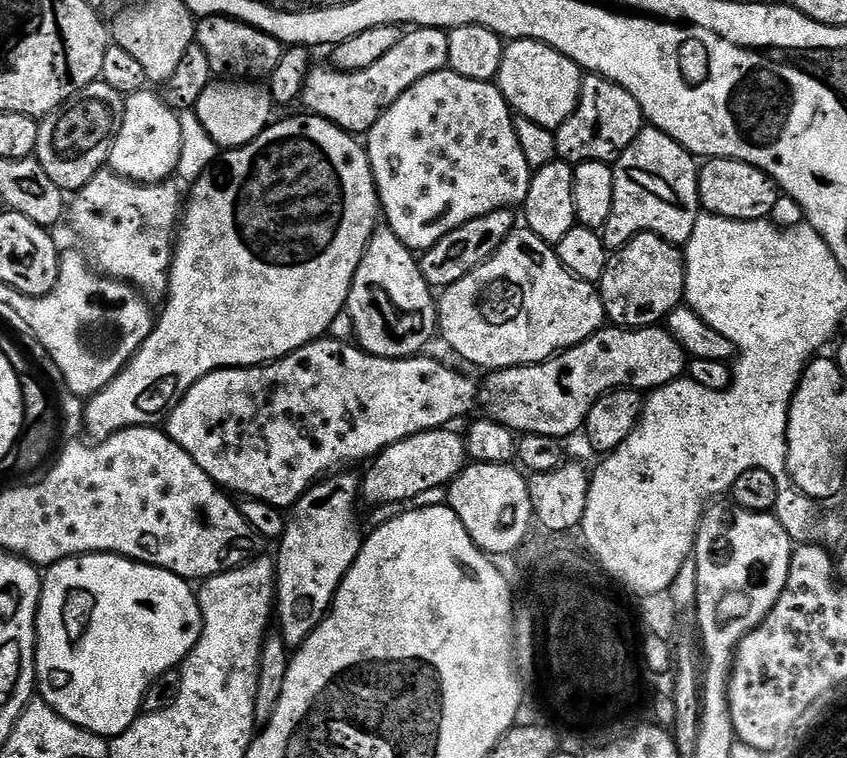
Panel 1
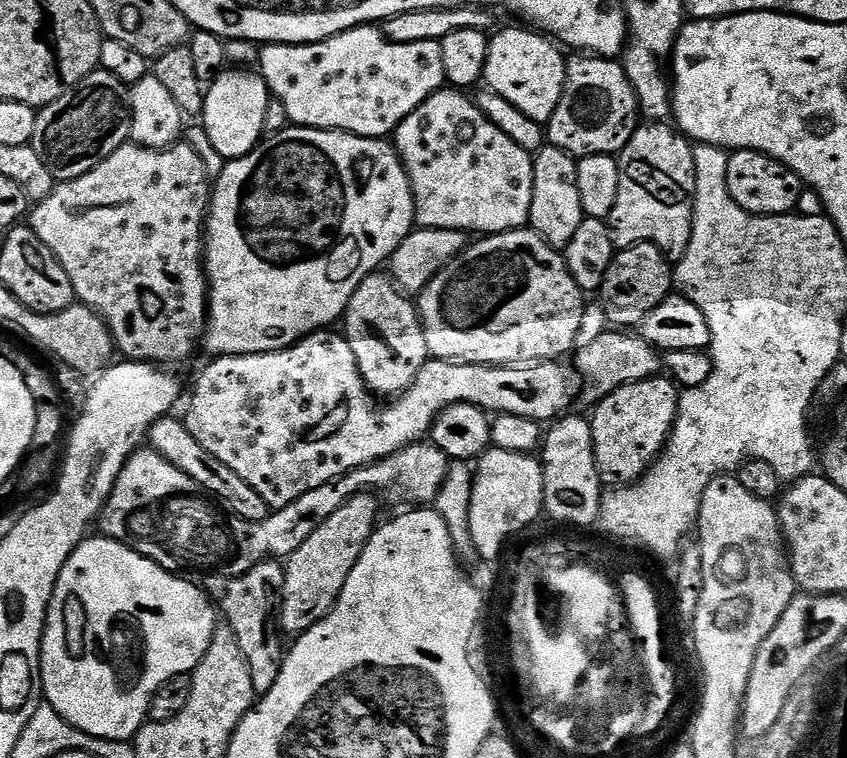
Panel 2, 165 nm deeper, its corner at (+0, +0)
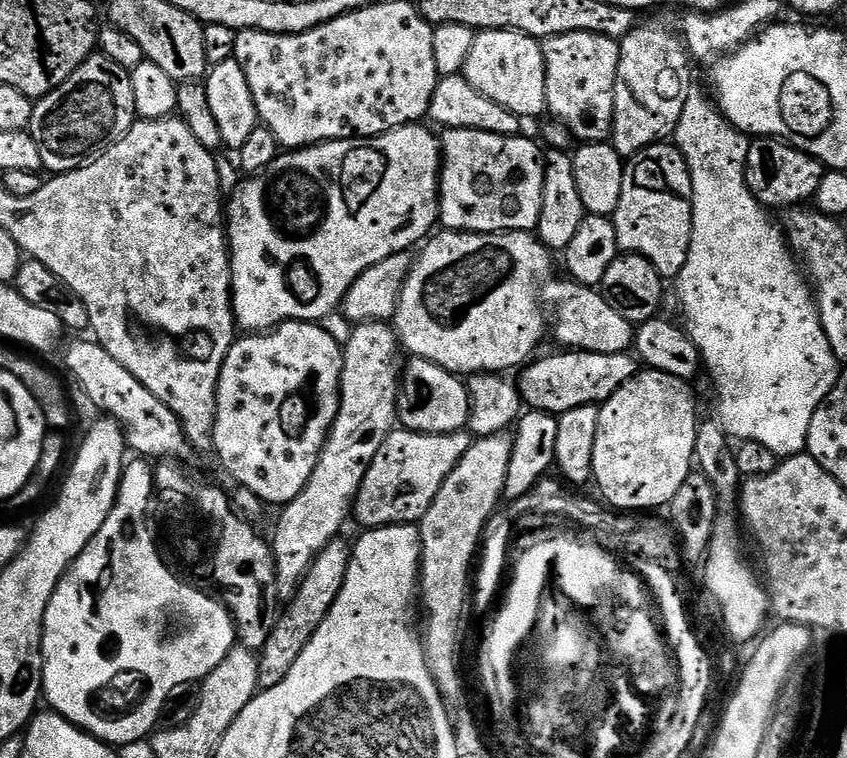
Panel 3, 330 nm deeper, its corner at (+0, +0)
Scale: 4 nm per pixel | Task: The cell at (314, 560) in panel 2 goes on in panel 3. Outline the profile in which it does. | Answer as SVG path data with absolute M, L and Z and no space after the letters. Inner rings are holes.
M344 538L332 540L316 555L308 573L304 575L304 581L296 587L296 595L287 601L288 609L279 613L276 626L270 630L270 638L266 638L266 646L259 655L258 686L261 691L278 686L278 682L290 674L294 662L298 662L298 654L306 650L306 642L310 642L314 630L318 630L324 621L330 606L334 606L342 590L342 582L346 582L346 570L351 557L352 548Z

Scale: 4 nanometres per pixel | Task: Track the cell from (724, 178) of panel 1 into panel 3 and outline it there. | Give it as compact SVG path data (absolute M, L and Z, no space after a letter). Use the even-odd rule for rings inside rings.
M756 138L751 141L748 157L744 160L744 181L752 191L752 197L765 209L787 210L804 206L815 197L826 169L810 154L771 138Z

